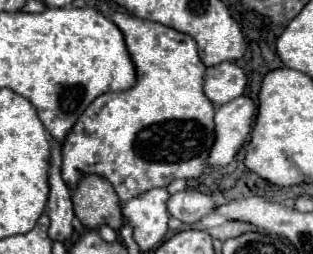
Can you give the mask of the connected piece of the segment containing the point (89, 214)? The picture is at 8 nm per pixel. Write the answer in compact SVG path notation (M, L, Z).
M86 175L72 193L72 201L76 217L82 221L82 225L90 229L98 229L100 225L110 225L116 231L122 227L118 195L108 179L100 175Z

